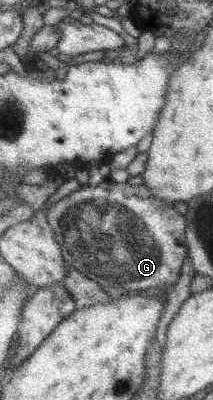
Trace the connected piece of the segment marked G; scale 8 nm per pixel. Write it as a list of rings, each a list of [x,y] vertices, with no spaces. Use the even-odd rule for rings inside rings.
[[[106,178],[94,186],[81,185],[79,190],[59,199],[44,212],[53,231],[53,239],[61,249],[63,261],[100,287],[117,289],[113,295],[143,293],[151,288],[171,288],[186,258],[185,219],[173,207],[157,200],[143,185],[115,183]]]

